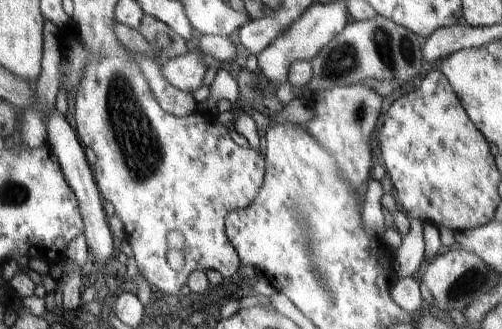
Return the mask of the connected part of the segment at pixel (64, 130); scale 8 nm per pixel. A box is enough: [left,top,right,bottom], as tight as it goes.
[45,108,114,267]

